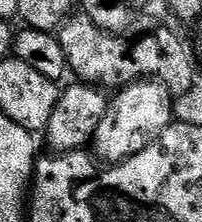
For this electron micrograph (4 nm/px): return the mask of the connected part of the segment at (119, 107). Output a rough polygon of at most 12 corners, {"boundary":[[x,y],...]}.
{"boundary":[[161,81],[126,85],[91,145],[116,163],[151,147],[173,124]]}

